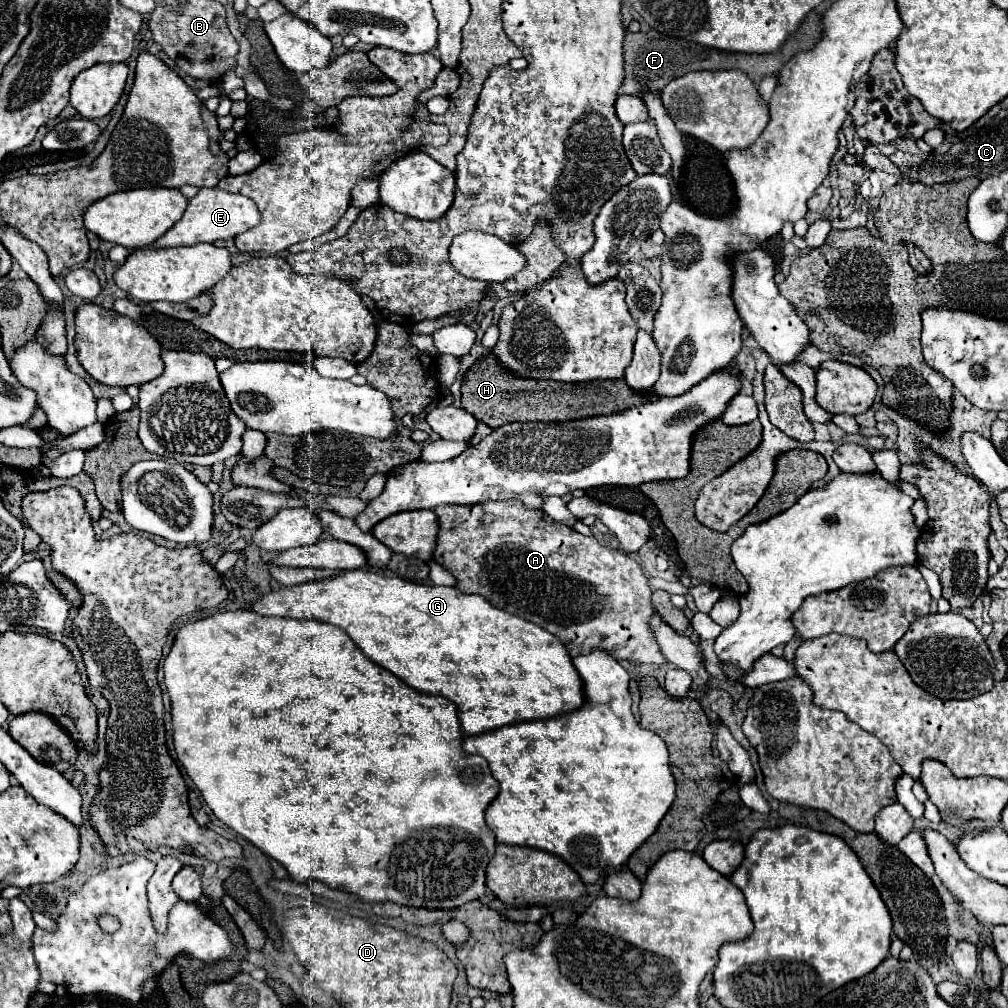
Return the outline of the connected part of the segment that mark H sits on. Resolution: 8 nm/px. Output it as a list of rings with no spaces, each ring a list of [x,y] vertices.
[[[479,340],[473,344],[471,352],[461,358],[461,374],[463,374],[461,378],[463,408],[491,428],[497,428],[509,422],[577,420],[577,418],[599,416],[607,412],[619,412],[647,400],[657,400],[653,392],[649,396],[633,394],[625,384],[625,380],[561,384],[561,382],[549,382],[549,380],[535,382],[529,378],[515,378],[505,368],[501,368],[495,354],[487,352]]]

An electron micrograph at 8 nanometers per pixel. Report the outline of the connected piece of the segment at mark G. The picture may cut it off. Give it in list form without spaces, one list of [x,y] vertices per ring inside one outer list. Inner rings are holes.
[[[349,570],[337,578],[269,592],[253,604],[253,610],[261,616],[313,618],[343,628],[367,658],[393,672],[407,686],[425,694],[439,694],[455,702],[461,728],[467,736],[483,734],[515,722],[555,718],[559,714],[575,712],[585,704],[579,672],[557,636],[533,622],[505,610],[497,610],[483,596],[463,594],[455,586],[425,586],[399,576],[385,576],[375,570]]]

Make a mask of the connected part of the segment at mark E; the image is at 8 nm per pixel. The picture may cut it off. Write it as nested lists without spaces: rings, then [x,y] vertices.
[[[201,188],[197,192],[197,196],[189,200],[189,206],[187,206],[183,218],[173,228],[169,228],[169,232],[163,234],[161,240],[157,240],[151,246],[171,248],[171,246],[191,246],[197,242],[229,240],[229,238],[235,238],[235,236],[243,234],[245,230],[257,226],[259,218],[261,218],[261,212],[259,212],[255,200],[251,200],[249,196],[225,192],[221,188]]]

